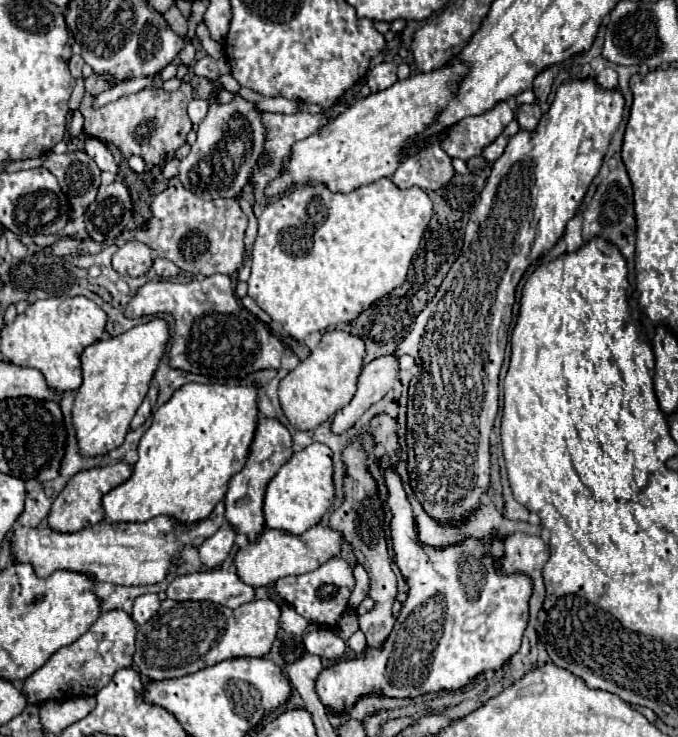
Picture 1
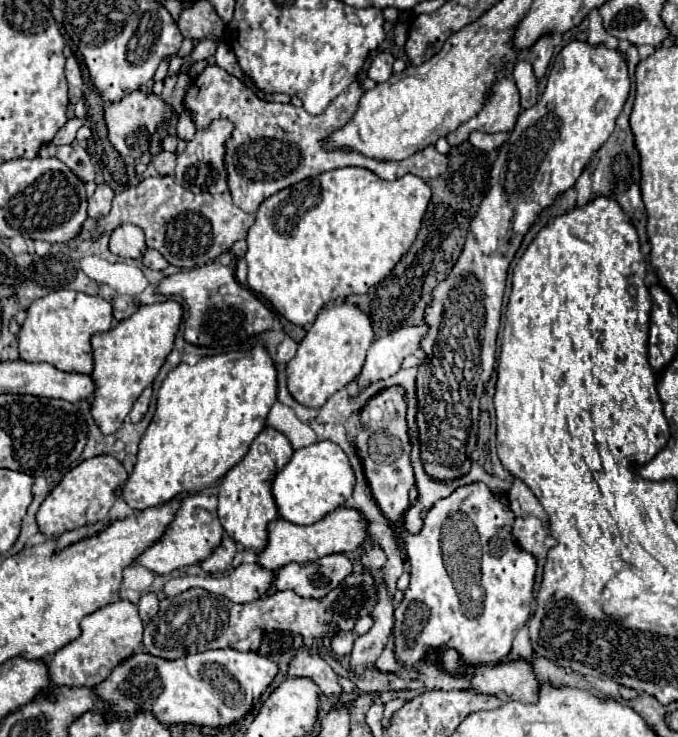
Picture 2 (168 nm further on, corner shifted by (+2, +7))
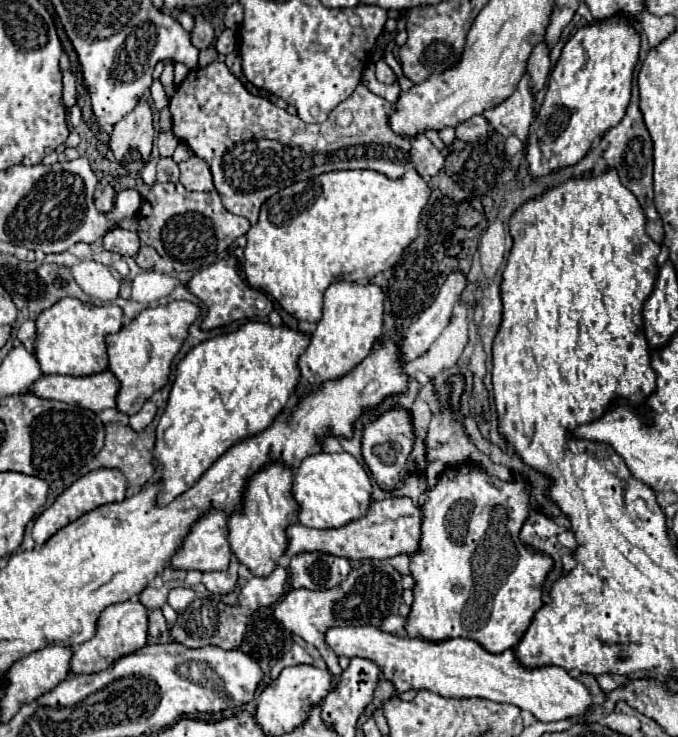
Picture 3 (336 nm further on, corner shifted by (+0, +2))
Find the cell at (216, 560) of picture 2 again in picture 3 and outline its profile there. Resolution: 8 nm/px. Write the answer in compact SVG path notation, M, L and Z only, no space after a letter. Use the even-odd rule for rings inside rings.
M234 560L230 564L228 570L222 570L222 572L206 572L202 576L202 582L204 586L214 592L214 594L226 594L226 592L232 592L232 588L236 586L238 582L238 562Z

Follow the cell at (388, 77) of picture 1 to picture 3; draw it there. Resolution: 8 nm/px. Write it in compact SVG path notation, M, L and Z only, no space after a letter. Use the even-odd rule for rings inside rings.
M384 60L376 62L376 78L384 84L394 84L394 72L390 70L390 66Z

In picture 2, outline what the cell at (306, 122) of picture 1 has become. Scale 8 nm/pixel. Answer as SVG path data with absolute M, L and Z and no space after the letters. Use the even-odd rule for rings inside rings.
M208 65L198 77L190 81L190 87L184 95L184 107L192 115L196 129L206 129L214 119L232 121L234 131L232 137L228 137L224 165L228 169L228 189L232 201L246 213L254 213L264 199L278 193L280 189L338 167L364 167L386 181L394 181L406 173L428 181L440 177L448 169L446 155L438 153L434 145L428 145L426 149L402 161L376 161L350 149L324 149L324 141L332 135L332 131L344 127L354 117L362 95L362 85L354 81L328 105L324 113L310 115L302 107L294 107L290 103L282 105L264 101L256 97L238 77L226 73L218 65Z

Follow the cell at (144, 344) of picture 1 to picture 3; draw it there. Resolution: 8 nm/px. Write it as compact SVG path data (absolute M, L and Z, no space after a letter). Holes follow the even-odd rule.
M170 302L142 310L130 324L122 326L120 332L106 336L108 370L120 382L116 396L116 410L120 414L136 414L142 404L168 382L170 364L178 354L182 342L186 340L188 328L198 318L198 314L200 308L192 302Z

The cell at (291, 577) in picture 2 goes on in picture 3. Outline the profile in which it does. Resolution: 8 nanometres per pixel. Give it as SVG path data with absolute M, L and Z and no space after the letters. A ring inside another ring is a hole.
M298 554L290 560L290 586L308 590L330 590L338 586L350 572L346 558L330 554Z

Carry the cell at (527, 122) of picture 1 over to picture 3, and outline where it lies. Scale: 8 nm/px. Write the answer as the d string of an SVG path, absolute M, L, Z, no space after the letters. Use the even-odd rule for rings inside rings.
M538 44L530 58L528 58L528 74L530 74L530 90L536 94L538 90L544 88L550 72L550 58L548 58L548 48L546 44Z

